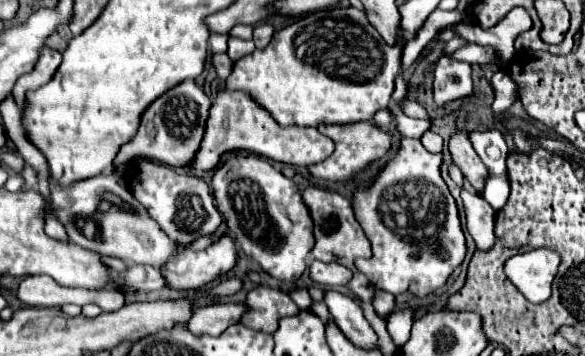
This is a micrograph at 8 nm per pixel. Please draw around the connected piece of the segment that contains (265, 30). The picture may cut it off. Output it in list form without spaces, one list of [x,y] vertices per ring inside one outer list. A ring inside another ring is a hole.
[[[261,23],[261,25],[257,25],[257,27],[255,27],[255,31],[253,31],[255,47],[257,47],[257,49],[265,49],[265,47],[269,45],[269,41],[271,41],[271,35],[273,35],[273,33],[275,33],[273,25],[269,25],[269,23]]]

